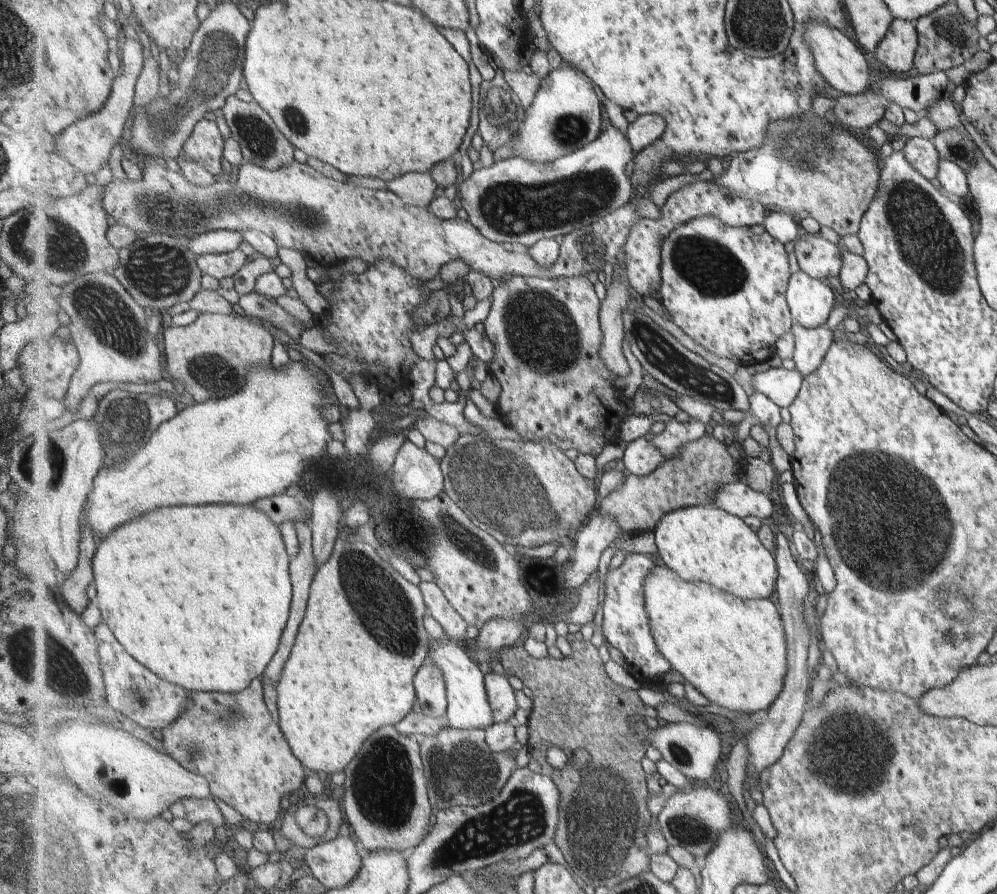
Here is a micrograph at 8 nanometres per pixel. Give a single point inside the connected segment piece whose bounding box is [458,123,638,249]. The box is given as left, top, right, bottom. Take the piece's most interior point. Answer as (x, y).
(516, 200)

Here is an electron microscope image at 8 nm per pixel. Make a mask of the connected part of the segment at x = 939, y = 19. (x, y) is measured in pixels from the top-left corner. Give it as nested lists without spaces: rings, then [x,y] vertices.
[[[956,1],[944,4],[942,8],[936,8],[936,12],[920,16],[916,21],[916,28],[918,28],[918,50],[914,58],[914,68],[920,75],[929,75],[946,69],[957,72],[961,69],[962,63],[970,60],[980,49],[981,34],[977,29],[977,20],[966,20]]]

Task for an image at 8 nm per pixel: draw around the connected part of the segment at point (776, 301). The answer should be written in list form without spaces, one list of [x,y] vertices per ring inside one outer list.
[[[703,216],[681,224],[671,235],[664,240],[663,245],[663,284],[660,290],[660,299],[671,314],[671,319],[696,343],[700,344],[706,350],[715,353],[724,358],[731,358],[738,364],[754,366],[758,362],[770,360],[777,352],[777,344],[795,327],[795,316],[791,309],[787,294],[791,286],[793,277],[792,268],[790,268],[790,258],[784,242],[773,237],[767,230],[756,235],[751,228],[732,228],[724,225],[723,220],[715,216]]]

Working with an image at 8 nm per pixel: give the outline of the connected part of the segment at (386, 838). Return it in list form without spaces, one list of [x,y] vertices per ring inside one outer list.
[[[396,725],[383,726],[368,738],[345,770],[345,812],[368,851],[390,849],[411,853],[434,828],[420,739],[416,734],[402,734]]]

